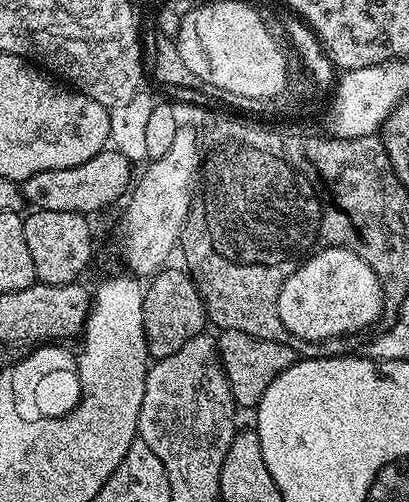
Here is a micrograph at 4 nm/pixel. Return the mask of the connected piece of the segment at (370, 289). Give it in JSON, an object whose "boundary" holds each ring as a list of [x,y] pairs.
{"boundary":[[[322,248],[314,251],[310,260],[302,259],[298,263],[295,271],[288,273],[285,279],[279,284],[279,315],[281,324],[285,327],[290,337],[299,340],[331,340],[334,338],[345,338],[350,334],[349,332],[361,332],[364,328],[369,328],[374,323],[375,325],[380,321],[381,309],[385,306],[385,299],[381,293],[381,283],[375,274],[375,270],[371,270],[371,266],[367,262],[363,262],[363,258],[358,252],[352,252],[349,248]]]}

